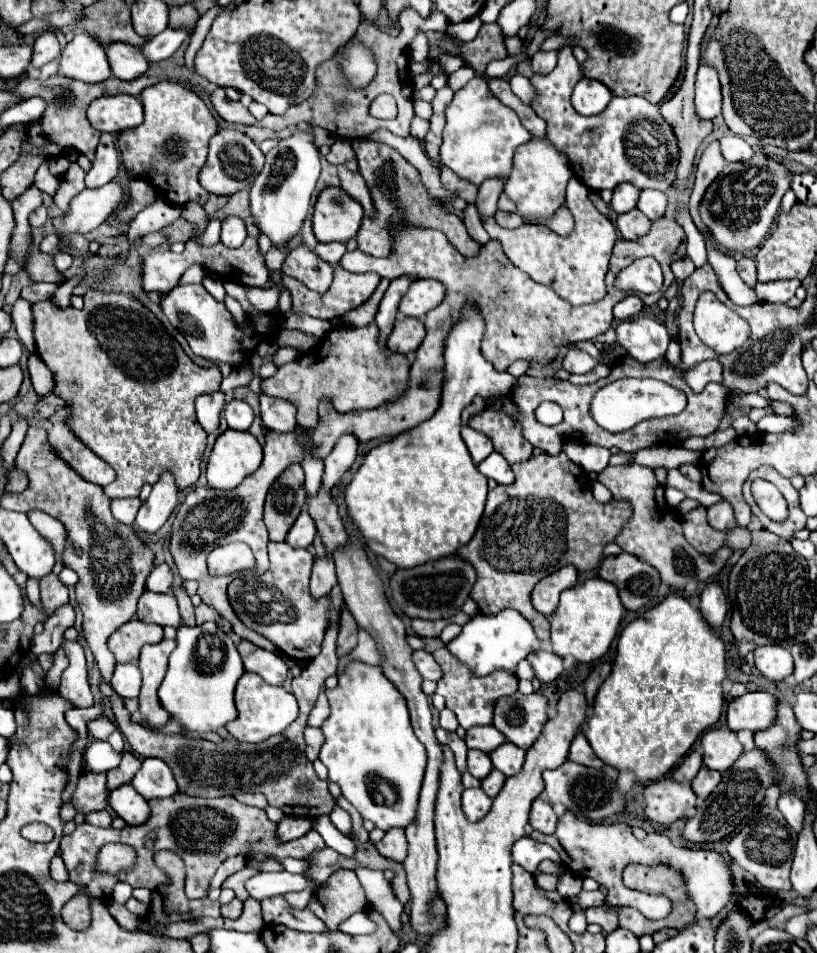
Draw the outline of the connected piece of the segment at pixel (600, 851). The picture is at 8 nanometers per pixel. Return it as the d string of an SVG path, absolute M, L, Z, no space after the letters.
M565 812L559 818L557 830L553 834L541 834L533 830L529 834L537 842L545 842L553 846L559 856L561 864L579 876L589 876L601 884L607 886L607 904L611 906L631 906L639 910L649 920L661 920L671 912L671 902L665 896L653 896L647 892L639 892L623 886L621 872L629 862L639 864L669 864L675 870L681 870L687 878L687 892L695 900L697 906L697 918L713 918L717 916L731 900L735 892L735 882L731 868L727 866L725 858L715 850L699 850L699 848L687 848L687 846L673 846L671 840L663 834L647 836L645 840L637 840L631 834L631 828L625 822L613 822L613 824L595 824L579 820L575 814Z

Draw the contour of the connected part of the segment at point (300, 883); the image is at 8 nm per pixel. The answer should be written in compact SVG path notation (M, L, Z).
M259 872L253 878L245 882L247 892L255 900L263 900L269 896L279 896L287 892L301 892L301 890L311 890L319 892L325 884L317 884L305 874L291 874L291 872Z

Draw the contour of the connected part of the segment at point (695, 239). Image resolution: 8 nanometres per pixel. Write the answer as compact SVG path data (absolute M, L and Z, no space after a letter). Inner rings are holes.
M677 208L677 222L683 226L685 236L687 236L687 256L693 260L697 268L703 266L707 262L707 248L705 248L703 234L695 228L689 212L683 208Z

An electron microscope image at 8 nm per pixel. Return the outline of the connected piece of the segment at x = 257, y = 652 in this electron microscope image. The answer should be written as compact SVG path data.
M243 640L239 646L237 646L241 658L243 658L243 664L245 664L245 670L249 672L255 672L259 674L267 684L273 684L273 686L283 686L283 682L287 680L287 664L283 662L283 658L275 652L269 652L269 650L263 650L247 640Z

